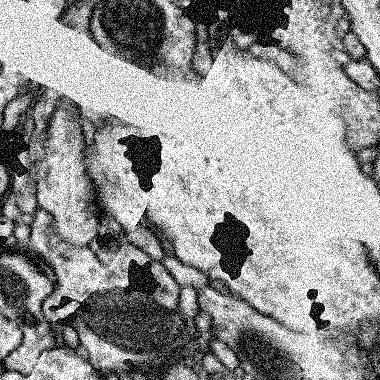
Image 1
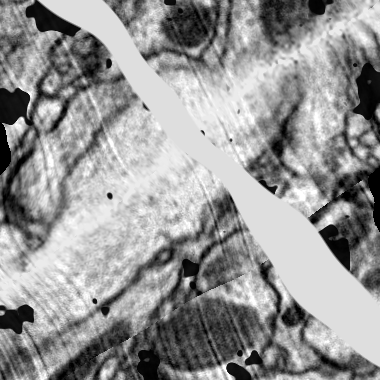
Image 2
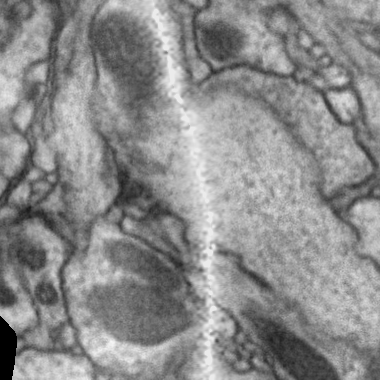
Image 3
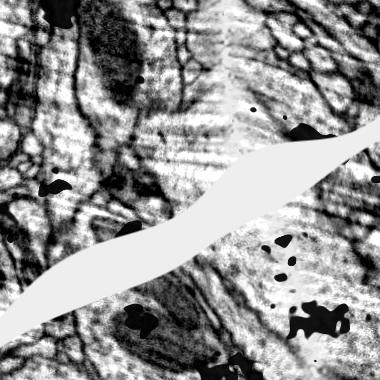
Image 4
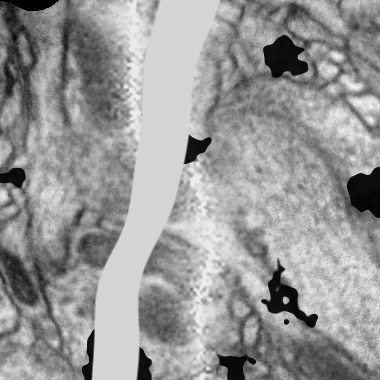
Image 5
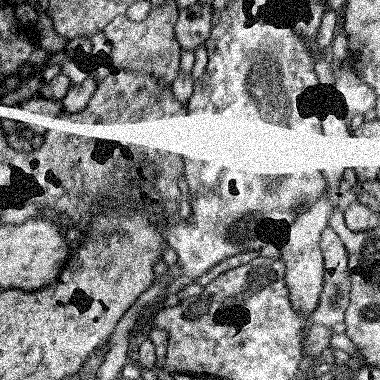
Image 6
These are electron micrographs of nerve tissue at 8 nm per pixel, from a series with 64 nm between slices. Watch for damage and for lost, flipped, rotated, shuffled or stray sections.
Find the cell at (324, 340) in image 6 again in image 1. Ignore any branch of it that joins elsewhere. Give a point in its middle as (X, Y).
(71, 337)

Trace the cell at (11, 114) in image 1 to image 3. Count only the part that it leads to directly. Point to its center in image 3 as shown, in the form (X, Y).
(38, 74)

